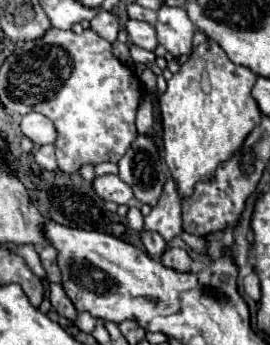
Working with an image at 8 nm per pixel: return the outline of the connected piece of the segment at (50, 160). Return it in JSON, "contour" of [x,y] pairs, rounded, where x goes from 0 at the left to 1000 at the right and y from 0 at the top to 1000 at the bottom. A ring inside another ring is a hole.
{"contour":[[[170,417],[170,423],[148,423],[141,441],[126,446],[133,470],[170,487],[170,493],[207,493],[207,452],[200,452],[200,423],[193,417]]]}

